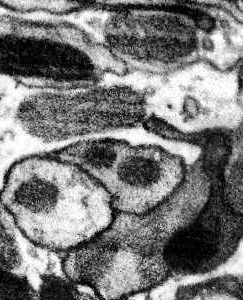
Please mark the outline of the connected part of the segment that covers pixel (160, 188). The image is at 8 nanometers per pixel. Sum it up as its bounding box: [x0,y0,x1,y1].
[58,142,184,214]

